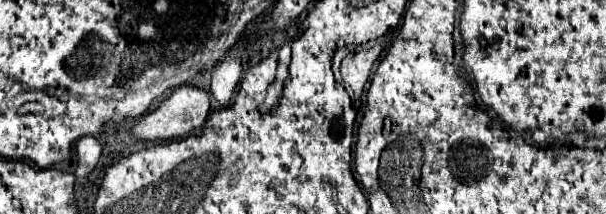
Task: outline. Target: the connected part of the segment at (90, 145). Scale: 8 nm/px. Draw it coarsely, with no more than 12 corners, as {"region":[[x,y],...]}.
{"region":[[87,135],[77,141],[75,175],[87,177],[101,157],[101,145]]}

